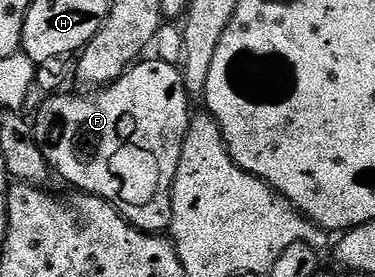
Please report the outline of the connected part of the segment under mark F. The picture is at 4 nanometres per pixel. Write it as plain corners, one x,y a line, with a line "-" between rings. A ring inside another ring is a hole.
140,60
131,67
127,73
123,74
117,81
109,86
96,89
94,92
83,92
87,94
71,94
72,92
60,92
40,101
38,109
34,111
33,125
35,127
35,139
45,156
45,160
52,166
54,173
59,174
71,186
76,186
76,191
84,194
93,194
97,198
104,198
110,202
119,215
124,220
136,226
138,230
143,230
149,235
155,236
166,231
171,224
171,189
177,176
177,164
181,160
181,148
185,144
185,136
191,127
193,109
191,110
192,95
187,92
187,85
183,83
183,71
176,63
154,60
147,62

